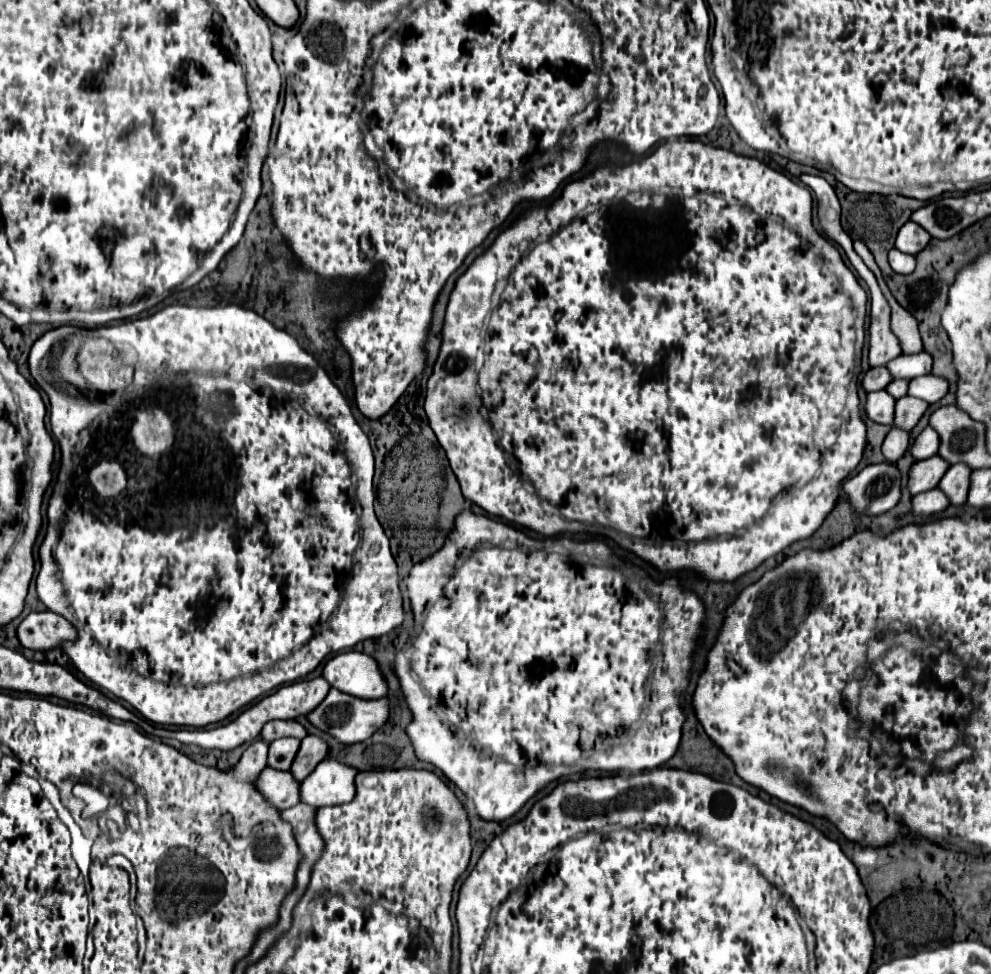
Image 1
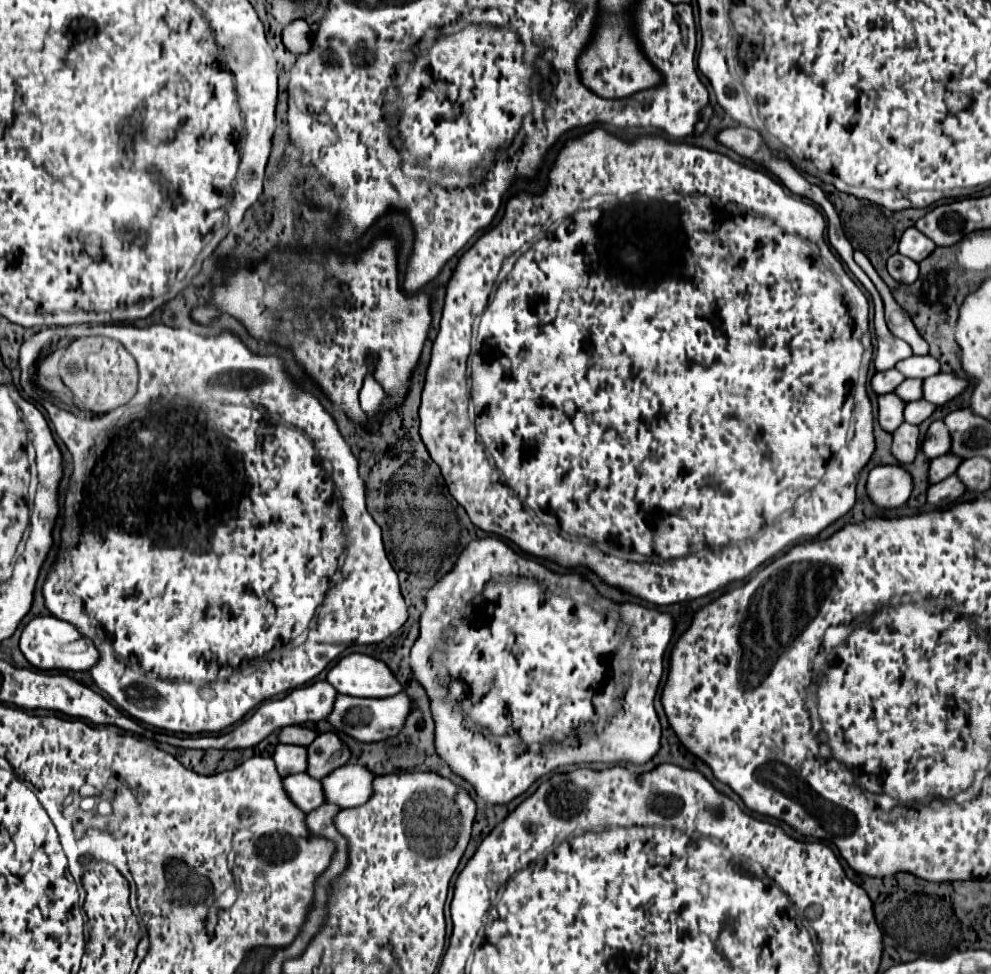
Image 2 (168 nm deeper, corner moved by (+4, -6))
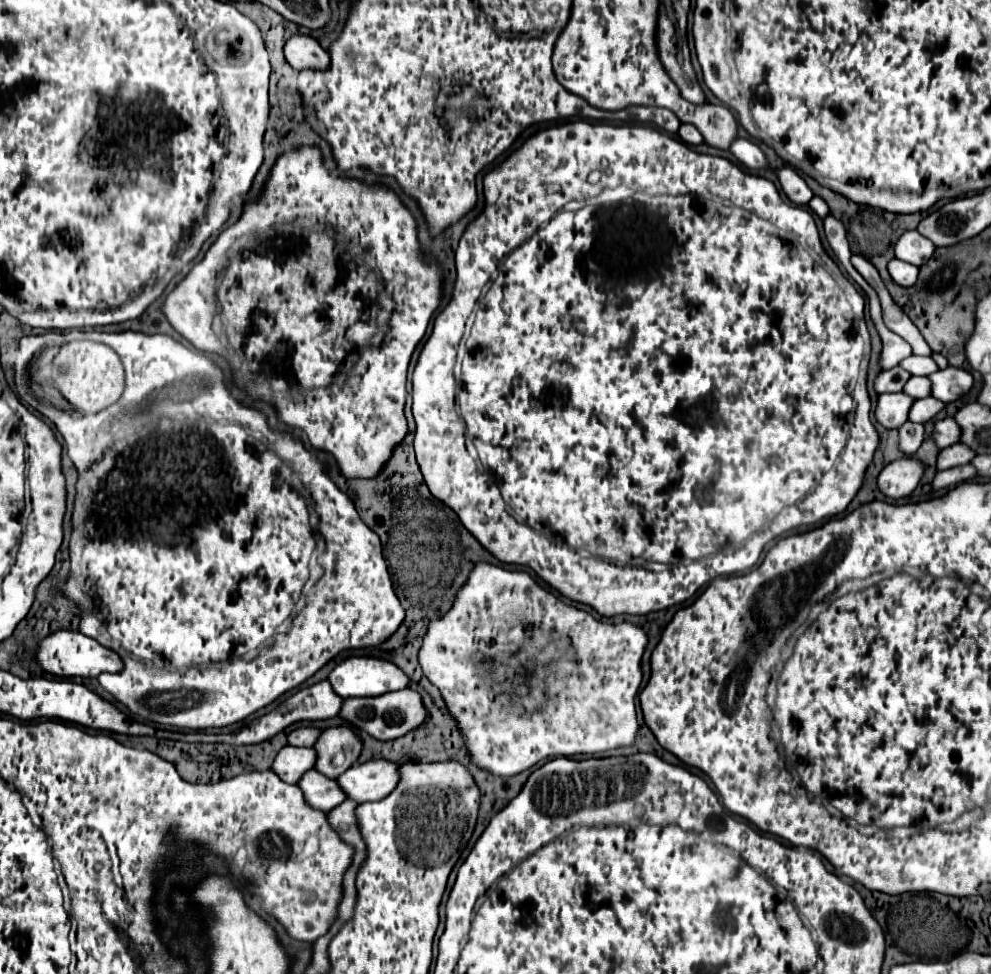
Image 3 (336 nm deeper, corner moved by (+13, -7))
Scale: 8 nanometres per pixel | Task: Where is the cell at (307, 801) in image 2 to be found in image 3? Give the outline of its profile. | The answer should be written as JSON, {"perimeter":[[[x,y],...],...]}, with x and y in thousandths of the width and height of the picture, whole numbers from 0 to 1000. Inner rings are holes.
{"perimeter":[[[316,790],[302,800],[300,808],[306,812],[308,824],[326,835],[334,833],[334,829],[340,829],[344,822],[348,822],[348,816],[342,812],[338,800],[330,800],[328,796],[318,794]]]}

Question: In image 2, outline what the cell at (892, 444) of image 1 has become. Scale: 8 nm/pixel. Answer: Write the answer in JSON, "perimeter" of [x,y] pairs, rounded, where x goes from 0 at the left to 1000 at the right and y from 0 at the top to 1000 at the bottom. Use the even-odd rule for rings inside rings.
{"perimeter":[[[910,435],[904,444],[902,444],[902,454],[900,454],[900,466],[906,470],[906,474],[910,476],[918,476],[922,474],[924,466],[926,466],[926,452],[928,452],[928,441],[922,435]]]}

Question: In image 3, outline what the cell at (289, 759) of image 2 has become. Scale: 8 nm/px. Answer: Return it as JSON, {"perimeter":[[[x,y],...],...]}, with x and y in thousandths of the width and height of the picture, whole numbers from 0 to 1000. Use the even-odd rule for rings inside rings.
{"perimeter":[[[288,765],[282,771],[282,775],[277,777],[273,790],[282,796],[282,800],[296,806],[296,804],[300,804],[302,796],[306,796],[306,792],[316,790],[316,785],[318,785],[318,771],[316,769]]]}

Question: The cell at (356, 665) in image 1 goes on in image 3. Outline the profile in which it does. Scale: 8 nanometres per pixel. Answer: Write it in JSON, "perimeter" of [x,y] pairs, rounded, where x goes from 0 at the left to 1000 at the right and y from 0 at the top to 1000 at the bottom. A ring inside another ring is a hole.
{"perimeter":[[[352,675],[332,691],[336,709],[350,716],[380,716],[393,709],[403,709],[413,703],[407,689],[393,679],[376,675]]]}

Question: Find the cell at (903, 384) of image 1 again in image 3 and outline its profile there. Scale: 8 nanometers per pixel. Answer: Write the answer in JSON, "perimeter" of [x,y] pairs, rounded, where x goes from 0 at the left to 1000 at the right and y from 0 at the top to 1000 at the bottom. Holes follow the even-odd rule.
{"perimeter":[[[919,387],[915,391],[915,395],[911,397],[911,403],[919,406],[921,410],[929,410],[929,408],[937,406],[937,399],[939,399],[939,395],[937,395],[935,387]]]}

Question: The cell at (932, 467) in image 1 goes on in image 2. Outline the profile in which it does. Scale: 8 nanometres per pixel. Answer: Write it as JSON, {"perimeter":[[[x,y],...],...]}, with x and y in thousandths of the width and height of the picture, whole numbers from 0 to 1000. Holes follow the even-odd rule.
{"perimeter":[[[953,466],[945,472],[940,472],[938,474],[938,485],[936,485],[938,497],[945,497],[945,495],[961,489],[965,485],[965,478],[969,478],[969,472],[971,470],[963,470],[963,466]]]}

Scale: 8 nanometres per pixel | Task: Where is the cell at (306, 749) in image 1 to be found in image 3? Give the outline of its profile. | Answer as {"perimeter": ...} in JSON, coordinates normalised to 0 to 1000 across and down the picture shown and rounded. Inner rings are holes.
{"perimeter":[[[334,746],[328,748],[322,759],[316,765],[320,779],[318,779],[318,792],[338,800],[346,792],[350,792],[362,777],[364,771],[364,759],[356,753],[354,746]],[[340,777],[342,783],[336,783]]]}

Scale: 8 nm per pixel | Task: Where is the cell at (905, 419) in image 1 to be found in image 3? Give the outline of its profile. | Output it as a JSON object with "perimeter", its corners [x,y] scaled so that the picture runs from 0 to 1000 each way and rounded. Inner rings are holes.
{"perimeter":[[[933,408],[933,410],[925,410],[919,420],[917,420],[917,432],[921,434],[935,434],[937,430],[941,430],[950,420],[952,420],[952,412],[941,410],[941,408]]]}

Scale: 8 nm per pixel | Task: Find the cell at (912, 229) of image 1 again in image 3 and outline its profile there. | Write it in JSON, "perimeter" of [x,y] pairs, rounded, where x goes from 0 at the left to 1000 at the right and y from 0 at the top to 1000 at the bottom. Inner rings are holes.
{"perimeter":[[[913,237],[903,249],[903,264],[929,274],[943,258],[943,252],[925,237]]]}

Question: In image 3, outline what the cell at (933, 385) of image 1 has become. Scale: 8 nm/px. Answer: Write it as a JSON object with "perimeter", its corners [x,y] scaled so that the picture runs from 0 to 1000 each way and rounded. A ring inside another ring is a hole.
{"perimeter":[[[966,377],[948,379],[941,385],[937,385],[937,389],[939,389],[939,406],[952,414],[960,414],[968,410],[982,395],[980,383]]]}

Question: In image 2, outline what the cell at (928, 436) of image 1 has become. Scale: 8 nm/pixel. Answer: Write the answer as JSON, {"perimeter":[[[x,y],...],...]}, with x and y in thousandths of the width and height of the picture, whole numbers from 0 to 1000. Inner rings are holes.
{"perimeter":[[[951,431],[940,433],[936,439],[936,446],[934,446],[934,452],[930,456],[930,464],[940,472],[940,470],[947,470],[951,466],[957,466],[959,458],[961,458],[959,444],[953,437],[953,433]]]}

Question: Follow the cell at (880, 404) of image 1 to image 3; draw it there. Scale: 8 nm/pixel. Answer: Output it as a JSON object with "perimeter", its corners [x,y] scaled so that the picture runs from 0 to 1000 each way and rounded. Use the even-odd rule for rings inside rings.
{"perimeter":[[[891,403],[887,406],[883,428],[895,440],[905,440],[915,432],[915,422],[921,410],[913,403]]]}

